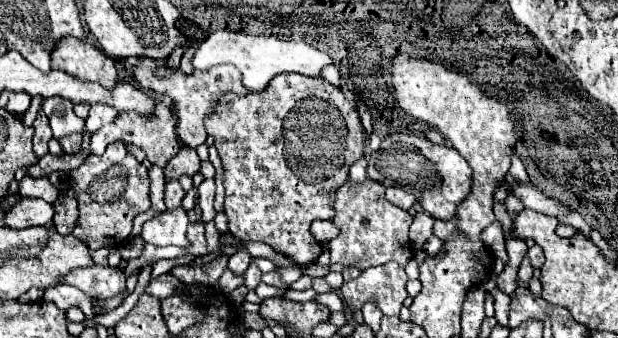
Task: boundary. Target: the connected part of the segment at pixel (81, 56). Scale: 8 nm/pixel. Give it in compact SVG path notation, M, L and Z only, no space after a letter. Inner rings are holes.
M87 38L59 40L59 46L55 46L55 52L51 54L51 68L69 72L77 78L99 82L105 88L113 88L117 84L113 58L87 42Z

